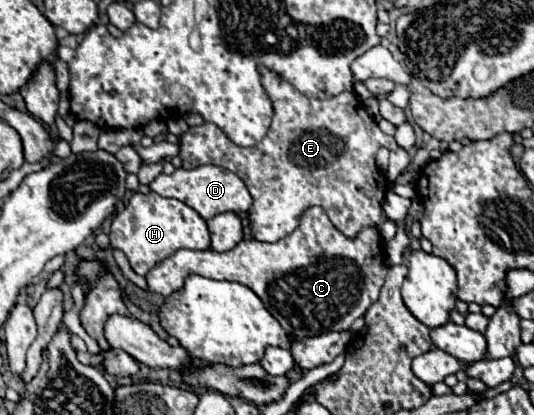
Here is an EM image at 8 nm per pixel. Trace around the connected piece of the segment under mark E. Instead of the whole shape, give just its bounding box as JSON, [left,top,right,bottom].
[181,67,397,241]

